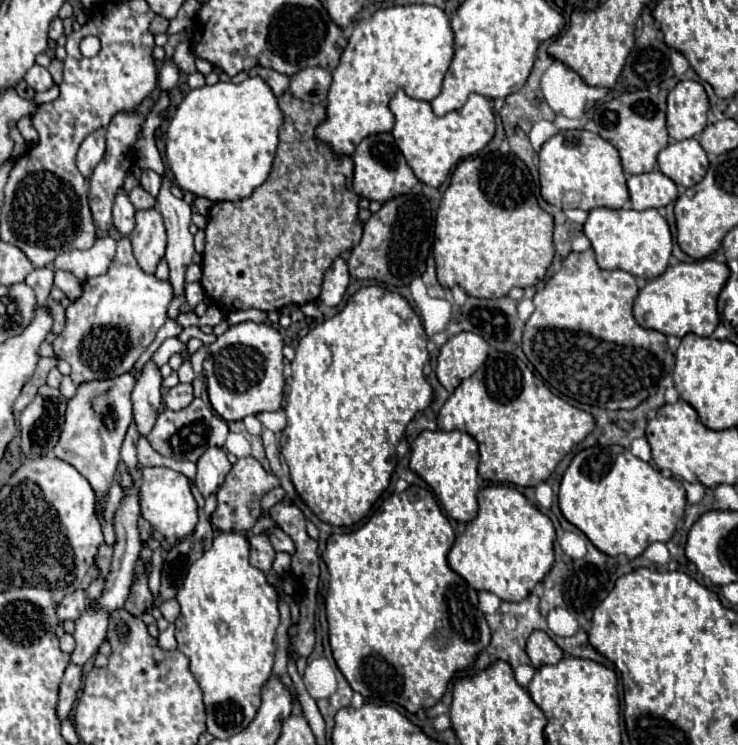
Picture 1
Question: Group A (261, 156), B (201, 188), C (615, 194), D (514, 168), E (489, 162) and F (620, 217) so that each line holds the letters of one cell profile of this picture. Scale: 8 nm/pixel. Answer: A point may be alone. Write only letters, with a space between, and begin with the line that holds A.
A B
C
D E
F

